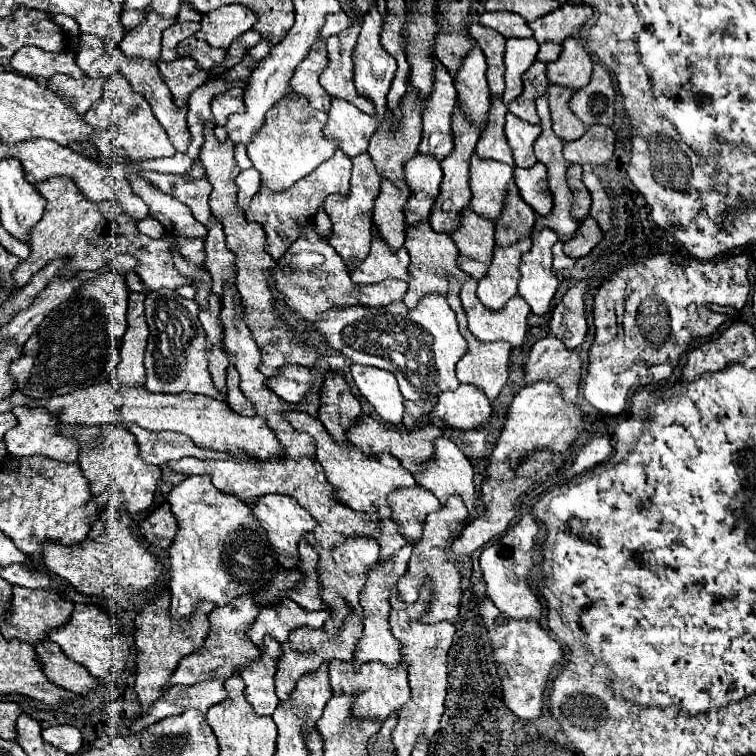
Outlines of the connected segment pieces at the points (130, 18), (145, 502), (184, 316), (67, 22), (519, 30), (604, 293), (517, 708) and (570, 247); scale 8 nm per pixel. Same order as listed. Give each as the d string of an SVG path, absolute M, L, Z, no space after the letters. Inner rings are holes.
M122 11L122 25L128 31L132 25L138 25L140 21L144 21L144 13L142 11Z
M104 425L104 445L100 445L100 449L96 449L96 453L80 453L78 465L80 465L82 475L88 479L92 495L102 495L102 493L108 493L108 489L116 489L120 507L126 509L130 515L146 513L152 507L156 483L162 477L160 467L156 467L156 465L152 467L152 465L140 461L134 437L128 435L124 429Z
M160 289L160 291L152 291L146 295L146 321L150 327L150 337L148 337L148 347L146 347L146 381L144 381L144 389L150 393L202 393L202 395L210 395L214 399L226 401L224 393L220 393L214 383L212 383L212 375L208 371L208 345L206 345L206 331L198 319L198 311L200 307L194 301L176 297L174 291L170 289Z
M54 13L54 15L50 15L50 21L54 21L56 25L60 25L60 27L64 29L64 33L68 33L68 35L72 35L72 37L78 37L78 35L80 35L78 23L76 23L72 17L68 17L68 15Z
M482 13L480 25L498 31L506 39L510 39L510 37L532 37L532 29L516 13Z
M679 252L660 253L642 263L630 265L618 271L610 281L606 281L594 297L594 325L596 337L588 353L588 371L584 377L584 397L602 413L622 415L628 409L628 399L658 381L670 379L670 367L680 365L680 359L688 353L694 341L708 339L714 335L726 321L732 321L734 315L740 315L742 307L748 301L748 255L724 255L714 261L685 261ZM684 283L688 283L688 303L684 301ZM624 297L624 319L622 335L618 335L616 323L616 301Z
M488 599L480 603L480 613L490 631L506 705L520 719L538 719L544 707L544 691L548 689L556 673L560 673L560 669L564 667L564 649L538 623L512 619L502 621L502 613Z
M586 217L578 227L576 237L570 239L568 243L564 243L564 251L574 259L586 257L594 249L594 245L598 241L602 241L602 237L604 237L604 233L598 227L598 223L592 217Z

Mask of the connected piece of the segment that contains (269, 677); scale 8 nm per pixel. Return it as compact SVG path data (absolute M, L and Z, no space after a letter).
M268 641L268 645L264 645L262 649L260 661L256 661L252 669L240 673L240 677L246 683L244 689L246 701L252 705L256 715L272 715L280 703L274 687L274 677L278 671L280 657L282 657L280 645L276 641Z

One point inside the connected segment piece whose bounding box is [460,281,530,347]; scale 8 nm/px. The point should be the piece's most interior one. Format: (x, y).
(510, 324)

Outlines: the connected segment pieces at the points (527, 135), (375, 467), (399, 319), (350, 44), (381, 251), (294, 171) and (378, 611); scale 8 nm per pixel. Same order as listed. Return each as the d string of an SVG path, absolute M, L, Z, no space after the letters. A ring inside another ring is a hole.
M508 113L504 131L506 131L506 139L508 139L510 147L512 147L516 167L532 167L532 165L536 165L538 159L536 159L536 155L532 151L532 145L540 137L540 125L526 123L526 121L518 119L516 115Z
M288 413L288 421L294 429L306 431L316 439L316 459L326 471L326 477L332 485L336 485L336 499L348 505L354 511L360 513L376 513L380 521L392 519L392 507L388 505L388 495L402 487L416 487L416 481L408 469L400 465L400 461L392 455L378 455L378 457L364 457L360 449L354 445L350 449L344 449L344 445L336 445L332 437L328 437L328 431L324 425L310 417L308 413Z
M436 293L424 297L416 309L408 309L404 303L390 305L388 309L330 309L320 323L314 321L312 325L326 337L330 347L344 353L352 363L392 371L400 393L408 401L430 401L442 391L454 391L460 385L456 379L456 363L468 353L468 345L458 331L456 313Z
M360 21L348 27L344 33L328 37L326 39L326 49L328 49L328 65L320 73L320 85L328 91L328 95L344 99L352 105L356 105L360 111L374 115L376 111L372 109L370 101L364 101L356 93L354 81L352 81L352 53L358 41L360 33Z
M376 229L372 231L374 231L372 249L368 257L352 269L350 273L352 281L358 285L370 285L370 283L388 281L388 279L400 279L410 283L410 273L408 273L410 257L406 249L398 249L396 253L392 253L392 249L384 249L384 245L380 245Z
M288 93L288 97L282 97L280 103L276 103L268 111L268 121L264 123L264 129L252 139L252 145L246 147L248 157L260 171L262 183L268 185L268 189L284 191L292 187L298 179L306 177L320 163L328 161L334 155L338 147L332 145L332 141L326 141L322 133L326 123L328 115L324 111L314 109L308 99L298 93Z
M412 543L402 547L390 561L380 563L372 573L368 573L368 585L364 587L364 593L360 593L360 605L364 609L364 637L360 639L360 645L358 645L358 651L356 651L356 657L354 657L355 668L362 665L362 663L372 663L372 661L378 661L378 663L386 665L388 669L398 669L400 667L400 661L402 661L400 645L396 645L396 639L390 633L388 615L390 615L392 587L408 571L410 553L412 553Z

